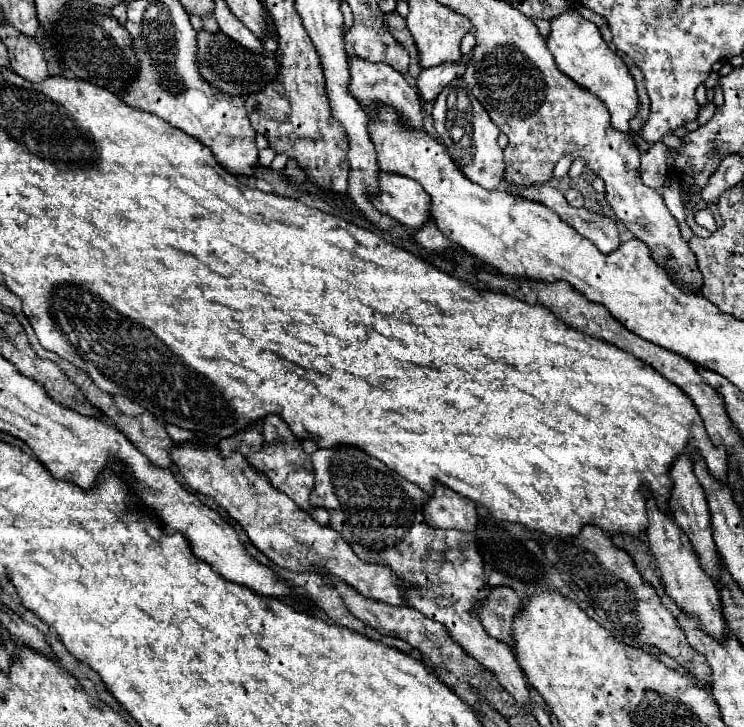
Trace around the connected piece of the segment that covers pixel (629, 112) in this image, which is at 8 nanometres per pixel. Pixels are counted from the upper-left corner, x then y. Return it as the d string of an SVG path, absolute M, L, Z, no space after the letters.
M579 12L563 14L563 18L551 20L551 36L547 46L555 58L557 68L567 74L575 84L595 94L611 114L611 126L619 132L629 132L629 120L639 110L639 98L635 92L635 82L625 66L625 62L609 50L599 34L599 28L585 20Z

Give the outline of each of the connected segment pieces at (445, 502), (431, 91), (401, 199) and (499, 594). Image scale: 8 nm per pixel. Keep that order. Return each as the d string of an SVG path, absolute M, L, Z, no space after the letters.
M435 484L435 494L423 508L425 522L433 528L455 528L461 532L471 532L477 528L475 502L449 490L447 486Z
M463 58L459 64L443 64L443 66L433 66L433 68L425 68L421 70L421 74L417 76L417 90L419 90L419 98L423 102L435 102L435 98L439 96L439 92L457 76L463 74L465 66L467 66L467 58Z
M381 172L379 180L381 192L373 198L373 204L381 212L413 230L419 230L431 218L431 198L415 180L387 172Z
M491 588L491 594L487 594L487 602L483 604L483 626L489 630L493 638L499 642L505 642L509 648L513 648L513 620L523 608L521 598L511 588Z

